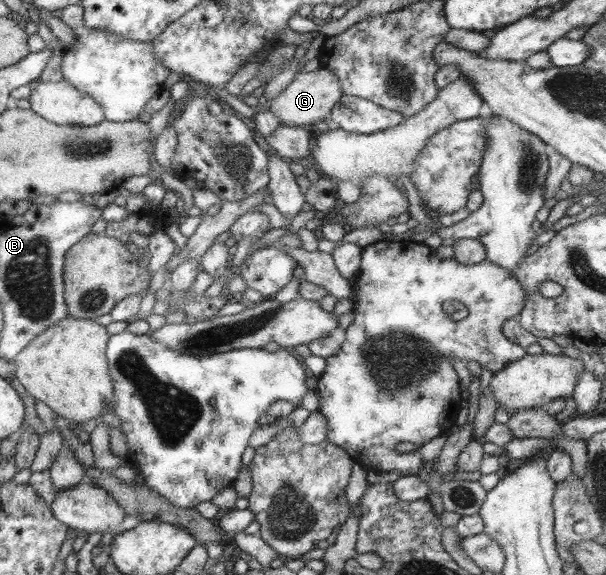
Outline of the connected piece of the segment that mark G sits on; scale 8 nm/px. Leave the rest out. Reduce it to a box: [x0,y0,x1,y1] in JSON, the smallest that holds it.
[266,66,343,128]

